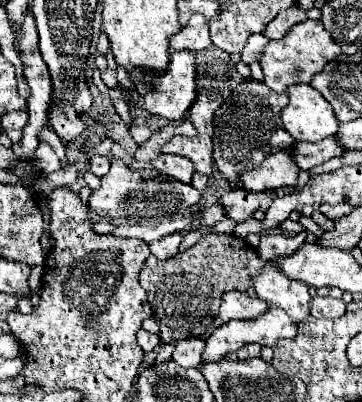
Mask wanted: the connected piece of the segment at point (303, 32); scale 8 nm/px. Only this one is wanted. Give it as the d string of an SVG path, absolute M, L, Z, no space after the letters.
M319 20L299 22L287 32L287 36L283 36L283 40L271 40L265 46L259 60L263 76L265 76L263 82L275 92L287 92L287 88L297 82L309 82L317 72L323 70L327 62L331 62L339 54L341 54L339 46L323 30L323 24L319 24Z

